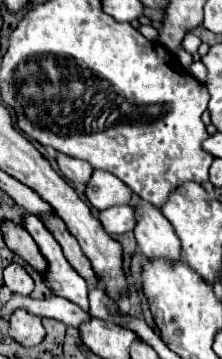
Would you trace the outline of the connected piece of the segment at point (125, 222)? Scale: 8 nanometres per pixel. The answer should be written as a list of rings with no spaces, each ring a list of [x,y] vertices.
[[[115,205],[107,211],[99,213],[99,221],[103,223],[107,233],[127,233],[137,225],[137,215],[133,205]]]

